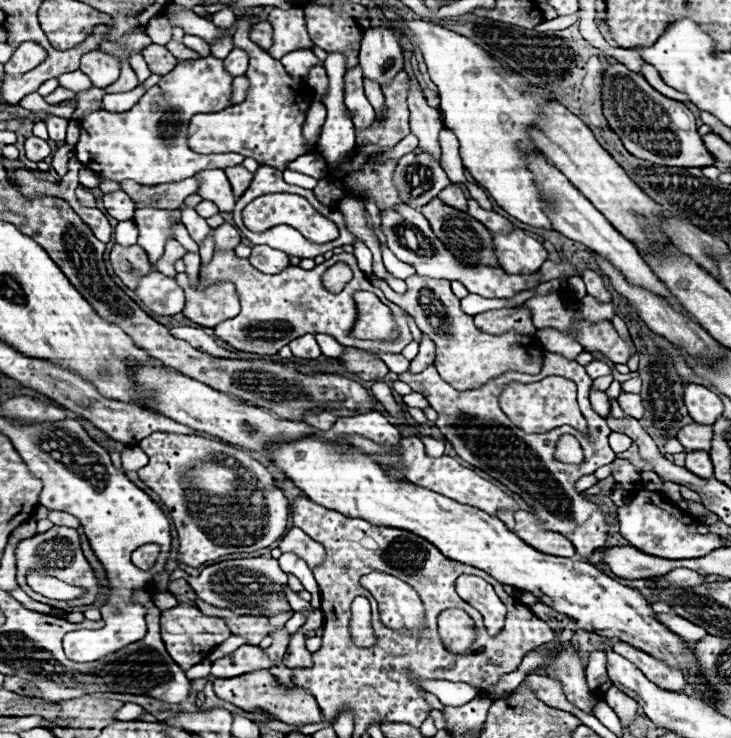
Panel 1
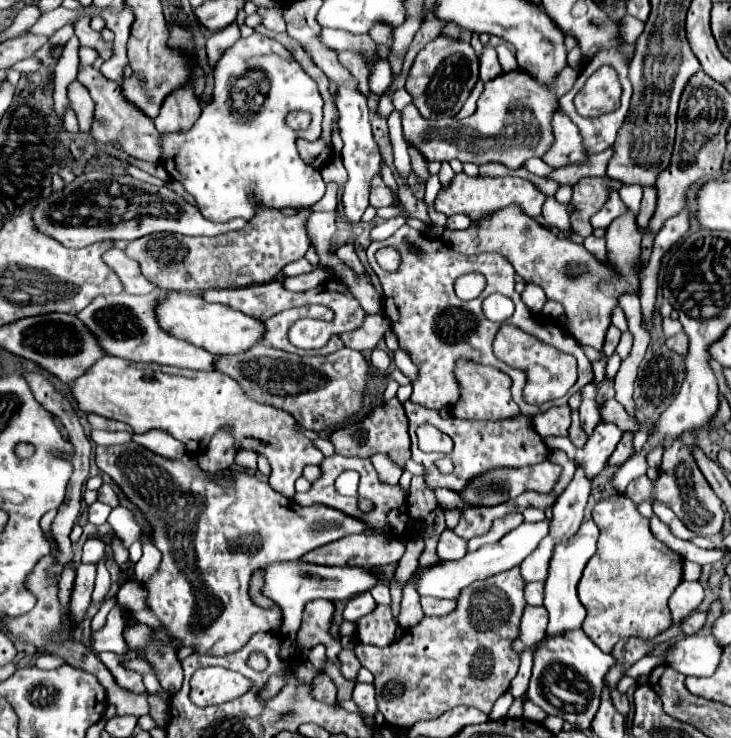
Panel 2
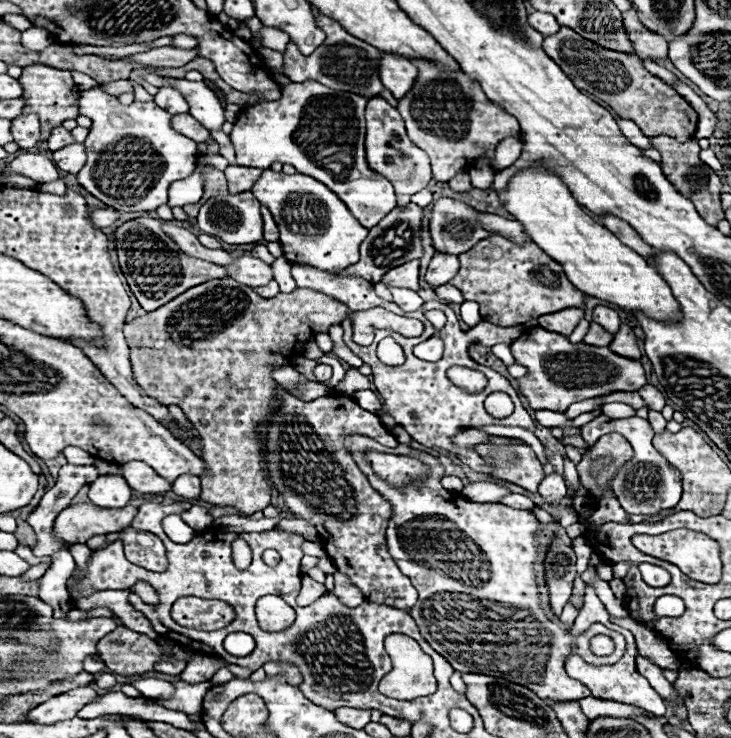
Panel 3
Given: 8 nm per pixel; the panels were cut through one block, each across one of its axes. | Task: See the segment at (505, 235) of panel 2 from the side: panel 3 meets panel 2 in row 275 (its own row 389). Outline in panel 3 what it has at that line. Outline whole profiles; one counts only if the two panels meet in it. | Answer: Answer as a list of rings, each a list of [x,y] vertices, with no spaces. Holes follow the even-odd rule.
[[[530,328],[510,344],[514,360],[528,368],[524,378],[518,378],[518,392],[528,400],[532,410],[566,412],[574,402],[604,396],[610,392],[636,392],[646,384],[644,368],[638,360],[628,360],[614,354],[610,348],[588,344],[570,344],[566,336],[544,328]]]

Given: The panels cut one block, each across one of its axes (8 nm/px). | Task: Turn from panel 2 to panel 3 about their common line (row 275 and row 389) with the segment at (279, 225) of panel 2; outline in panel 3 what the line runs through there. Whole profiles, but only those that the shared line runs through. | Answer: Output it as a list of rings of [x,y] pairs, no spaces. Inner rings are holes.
[[[224,278],[224,280],[210,280],[206,284],[198,284],[186,292],[182,292],[180,296],[176,296],[174,300],[166,302],[162,308],[156,308],[152,312],[148,312],[146,316],[138,316],[134,318],[132,322],[128,322],[124,326],[124,334],[126,334],[126,340],[128,340],[128,346],[130,346],[130,362],[132,362],[132,376],[136,380],[138,386],[142,386],[142,390],[158,400],[162,406],[170,406],[170,404],[178,404],[182,408],[182,412],[186,414],[186,418],[196,424],[196,430],[198,430],[198,436],[200,436],[200,458],[204,460],[206,464],[206,472],[202,474],[202,496],[200,500],[212,504],[212,506],[234,506],[238,508],[240,512],[244,512],[246,516],[250,516],[252,512],[256,510],[264,510],[270,500],[272,500],[272,484],[268,480],[268,466],[266,466],[266,458],[264,458],[264,450],[262,450],[262,440],[258,436],[258,428],[264,426],[268,422],[268,416],[274,414],[274,410],[280,406],[280,388],[276,384],[276,380],[272,378],[272,372],[276,368],[282,368],[282,366],[294,366],[296,358],[300,358],[304,352],[304,344],[308,342],[308,338],[320,334],[320,332],[328,332],[330,326],[334,324],[340,324],[342,318],[349,316],[353,327],[353,341],[362,346],[369,346],[374,339],[374,335],[378,328],[382,330],[392,330],[392,332],[398,332],[402,336],[420,336],[424,332],[424,324],[414,320],[414,318],[402,318],[390,310],[384,310],[382,307],[374,307],[369,310],[363,310],[358,312],[350,312],[346,310],[344,304],[338,304],[338,300],[330,300],[330,296],[322,296],[320,292],[314,292],[314,290],[306,290],[306,288],[298,288],[294,290],[292,294],[278,294],[274,298],[262,298],[258,296],[252,288],[246,288],[244,284],[238,284],[236,280],[230,280],[230,278]]]

